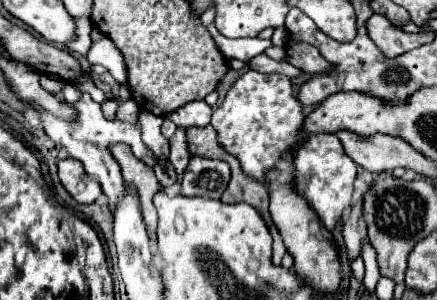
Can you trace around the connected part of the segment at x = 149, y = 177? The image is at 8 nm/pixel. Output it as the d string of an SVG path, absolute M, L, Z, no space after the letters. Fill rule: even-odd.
M117 142L117 144L111 144L109 146L109 152L113 154L113 158L119 162L121 166L121 174L123 174L123 180L127 184L127 188L131 190L137 190L137 196L139 196L139 208L141 208L141 214L143 214L143 222L145 222L145 228L147 228L147 234L149 238L155 242L155 230L157 230L157 210L153 206L153 196L161 190L165 190L155 172L153 172L153 166L147 166L143 164L139 158L133 156L131 148L123 142Z

